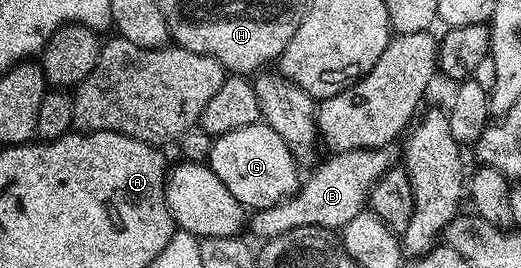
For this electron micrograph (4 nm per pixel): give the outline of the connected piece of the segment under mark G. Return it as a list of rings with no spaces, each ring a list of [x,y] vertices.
[[[262,121],[216,135],[207,164],[227,187],[227,192],[231,192],[231,196],[235,196],[235,200],[239,200],[239,204],[250,211],[271,208],[285,201],[292,197],[299,185],[297,159],[287,144],[283,144],[279,132]]]

